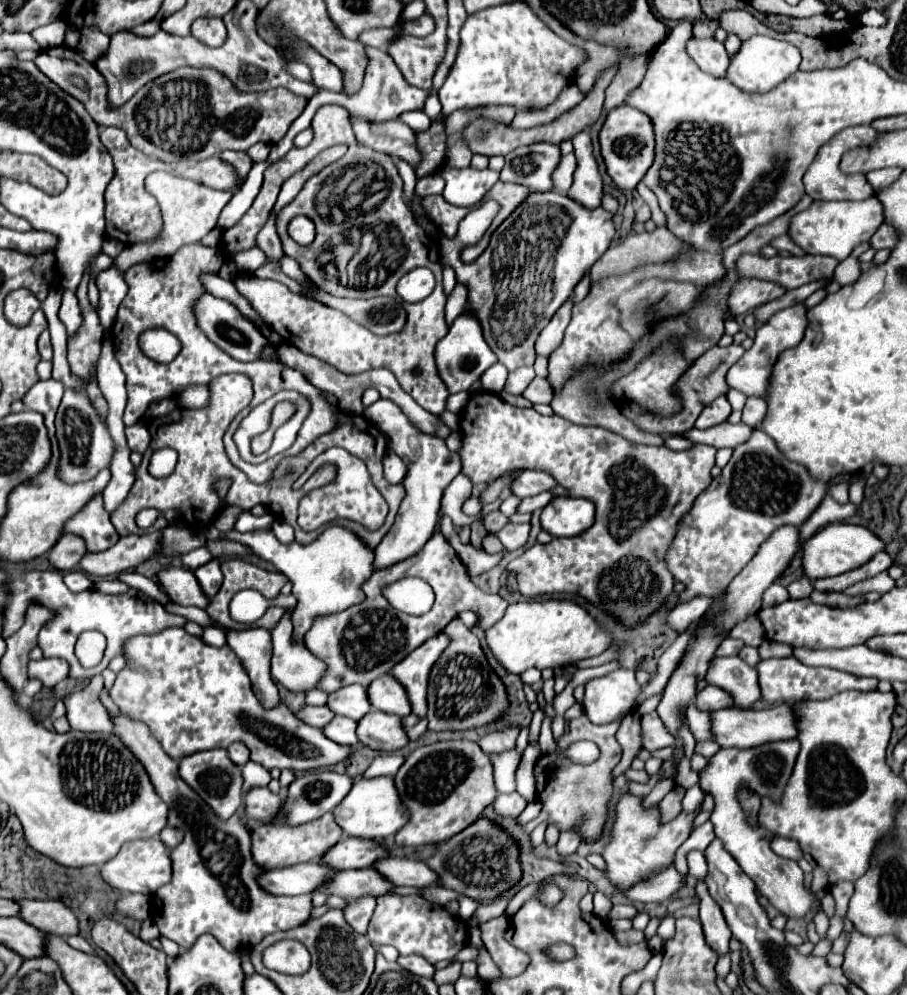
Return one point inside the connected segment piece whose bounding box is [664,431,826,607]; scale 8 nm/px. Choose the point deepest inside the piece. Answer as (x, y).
(758, 491)

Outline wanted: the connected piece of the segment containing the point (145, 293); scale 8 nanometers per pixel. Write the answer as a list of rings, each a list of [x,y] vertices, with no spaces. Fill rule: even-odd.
[[[188,245],[182,247],[180,251],[176,251],[176,255],[168,257],[168,259],[154,259],[152,263],[138,263],[136,267],[130,267],[128,273],[124,273],[124,281],[128,285],[128,295],[124,297],[120,309],[118,309],[118,317],[110,329],[110,339],[114,345],[114,353],[116,353],[116,361],[120,363],[124,375],[126,375],[126,389],[128,389],[128,403],[126,403],[126,411],[124,411],[124,425],[134,425],[144,411],[148,409],[148,405],[156,399],[162,397],[174,397],[178,395],[186,385],[192,383],[202,383],[208,385],[214,377],[222,375],[222,373],[244,373],[252,379],[254,383],[254,399],[252,399],[252,407],[256,407],[258,403],[270,399],[274,393],[284,391],[284,389],[296,389],[298,393],[302,393],[312,409],[300,429],[298,441],[294,441],[294,445],[268,459],[262,465],[250,465],[246,461],[240,459],[236,445],[226,445],[226,453],[230,457],[230,461],[242,469],[250,481],[256,483],[264,483],[272,477],[272,471],[276,469],[276,465],[290,455],[300,453],[306,443],[312,443],[312,439],[316,439],[318,435],[328,433],[332,427],[336,427],[336,413],[338,407],[328,407],[328,403],[324,403],[324,399],[320,399],[320,389],[316,389],[312,383],[308,383],[308,379],[304,379],[302,373],[298,373],[296,369],[284,367],[282,363],[274,361],[274,363],[266,363],[266,361],[254,361],[254,363],[242,363],[232,359],[230,355],[226,355],[222,349],[218,349],[214,343],[210,343],[204,333],[200,333],[200,329],[196,327],[196,321],[192,319],[192,297],[194,295],[202,295],[204,287],[198,281],[200,273],[218,273],[220,265],[224,263],[222,253],[216,247],[204,247],[204,245]],[[148,329],[166,329],[172,335],[176,335],[182,343],[180,353],[176,355],[176,359],[172,363],[156,363],[152,359],[148,359],[140,347],[138,347],[138,337],[148,331]]]

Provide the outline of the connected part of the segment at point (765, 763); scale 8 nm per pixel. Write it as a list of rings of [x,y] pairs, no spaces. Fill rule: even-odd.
[[[790,739],[788,743],[768,743],[768,747],[760,747],[756,751],[732,751],[732,749],[720,749],[706,765],[706,769],[700,773],[700,787],[714,795],[716,807],[710,817],[714,823],[714,833],[718,839],[722,839],[724,847],[734,855],[742,871],[752,877],[758,891],[770,901],[770,905],[782,913],[786,919],[804,919],[814,903],[818,901],[814,893],[810,893],[804,887],[804,873],[798,867],[796,861],[784,859],[776,855],[768,841],[772,833],[766,829],[750,827],[748,819],[736,801],[736,789],[740,783],[746,783],[750,789],[754,789],[760,797],[772,797],[778,799],[784,791],[784,785],[792,773],[796,755],[798,755],[800,743],[796,739]]]

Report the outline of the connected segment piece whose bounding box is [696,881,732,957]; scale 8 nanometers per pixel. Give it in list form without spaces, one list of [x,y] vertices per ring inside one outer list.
[[[702,881],[698,883],[696,893],[700,897],[700,921],[702,921],[702,927],[704,927],[706,943],[708,943],[708,947],[712,951],[718,953],[718,957],[722,957],[722,955],[728,953],[728,941],[730,941],[732,933],[730,933],[730,929],[728,929],[728,925],[726,925],[726,921],[722,917],[720,907],[708,895]]]

